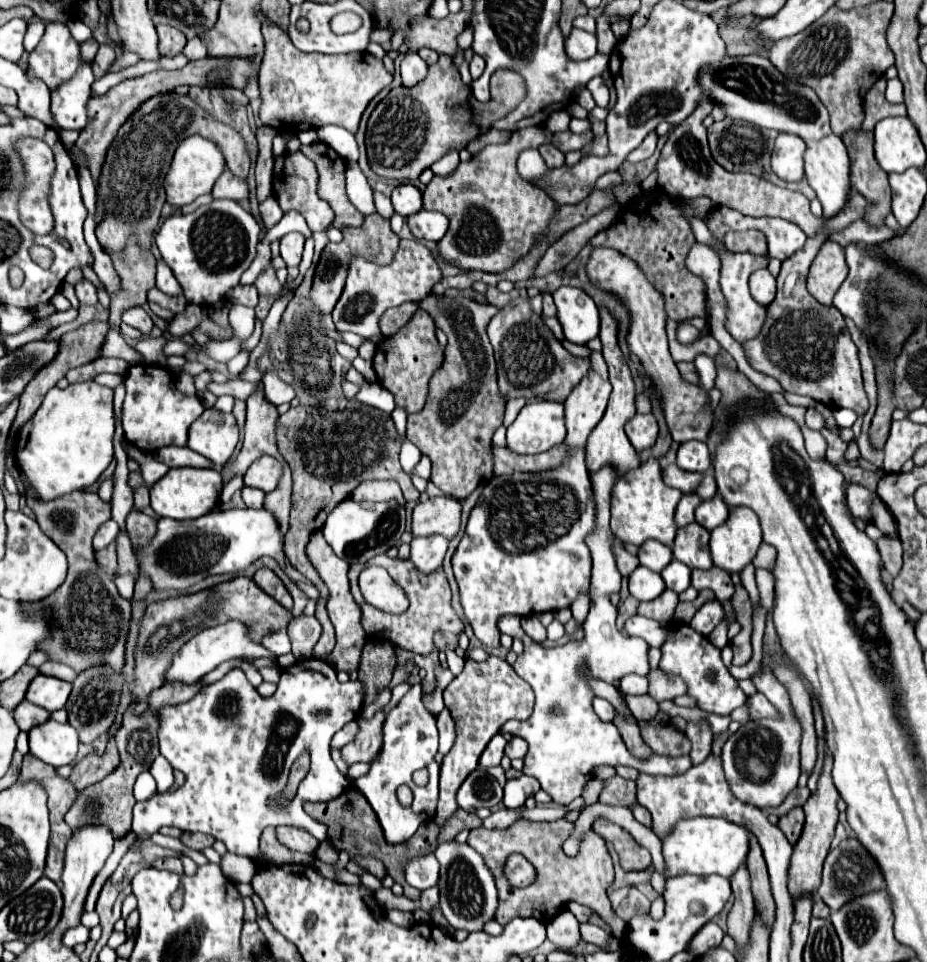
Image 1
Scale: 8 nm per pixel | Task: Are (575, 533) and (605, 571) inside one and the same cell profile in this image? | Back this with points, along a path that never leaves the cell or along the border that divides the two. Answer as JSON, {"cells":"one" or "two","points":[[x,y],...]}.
{"cells":"two","points":[[590,474],[593,499],[596,505],[596,529],[587,538],[592,557],[591,599]]}

